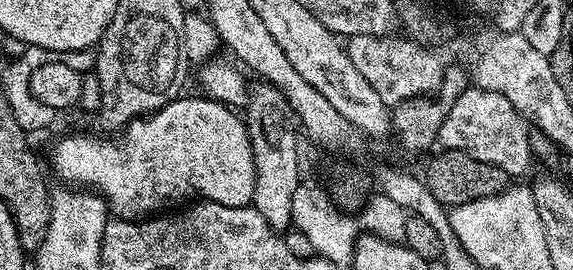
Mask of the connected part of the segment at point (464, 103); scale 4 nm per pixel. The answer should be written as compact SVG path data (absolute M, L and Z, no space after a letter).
M468 88L452 104L438 133L438 142L445 149L459 150L484 164L504 168L508 176L522 174L532 163L531 131L526 130L527 119L522 117L511 100L500 92Z

